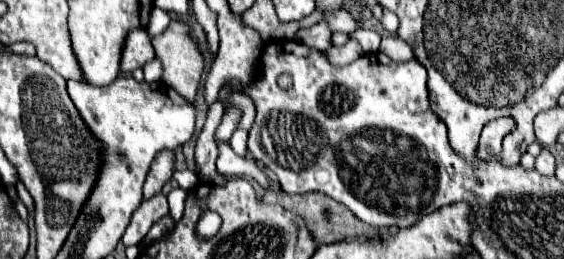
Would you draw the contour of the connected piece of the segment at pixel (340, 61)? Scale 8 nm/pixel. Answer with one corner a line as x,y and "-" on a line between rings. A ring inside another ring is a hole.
348,41
346,45
342,47
334,47
334,49
328,49
324,51
326,59
334,65
334,67
342,67
342,65
348,65
352,61
356,61
360,55
362,55
362,47
356,43
356,41

